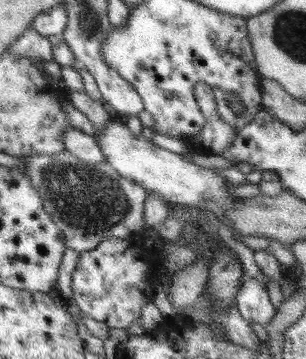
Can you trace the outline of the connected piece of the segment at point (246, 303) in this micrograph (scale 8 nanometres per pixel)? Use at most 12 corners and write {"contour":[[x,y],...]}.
{"contour":[[246,277],[235,294],[239,314],[267,327],[276,310],[267,287]]}

